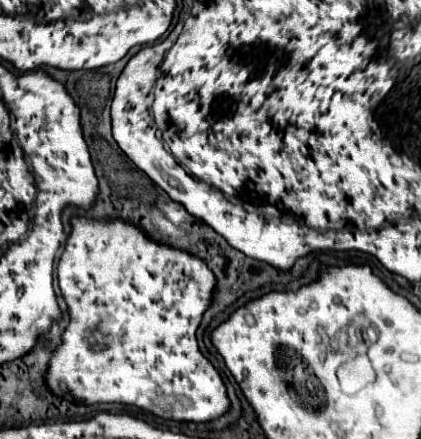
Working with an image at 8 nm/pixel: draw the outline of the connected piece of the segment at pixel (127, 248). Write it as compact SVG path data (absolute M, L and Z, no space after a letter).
M74 218L72 234L58 264L58 280L72 318L62 336L62 346L54 350L50 370L46 372L50 390L82 404L132 404L170 420L208 422L228 410L230 400L224 382L216 368L200 354L196 342L196 328L216 284L214 274L200 258L148 240L142 230L126 222Z

